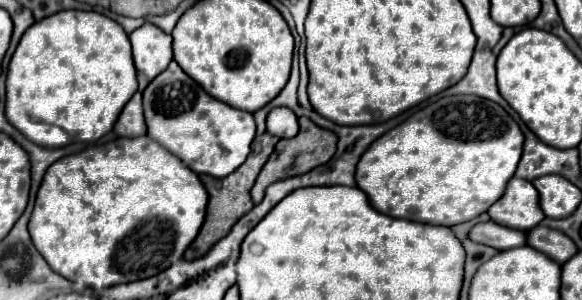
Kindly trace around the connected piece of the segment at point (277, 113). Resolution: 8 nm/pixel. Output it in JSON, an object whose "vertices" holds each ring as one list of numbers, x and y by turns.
{"vertices":[[275,108,267,116,267,132,277,138,293,138,299,130,297,116,289,108]]}

